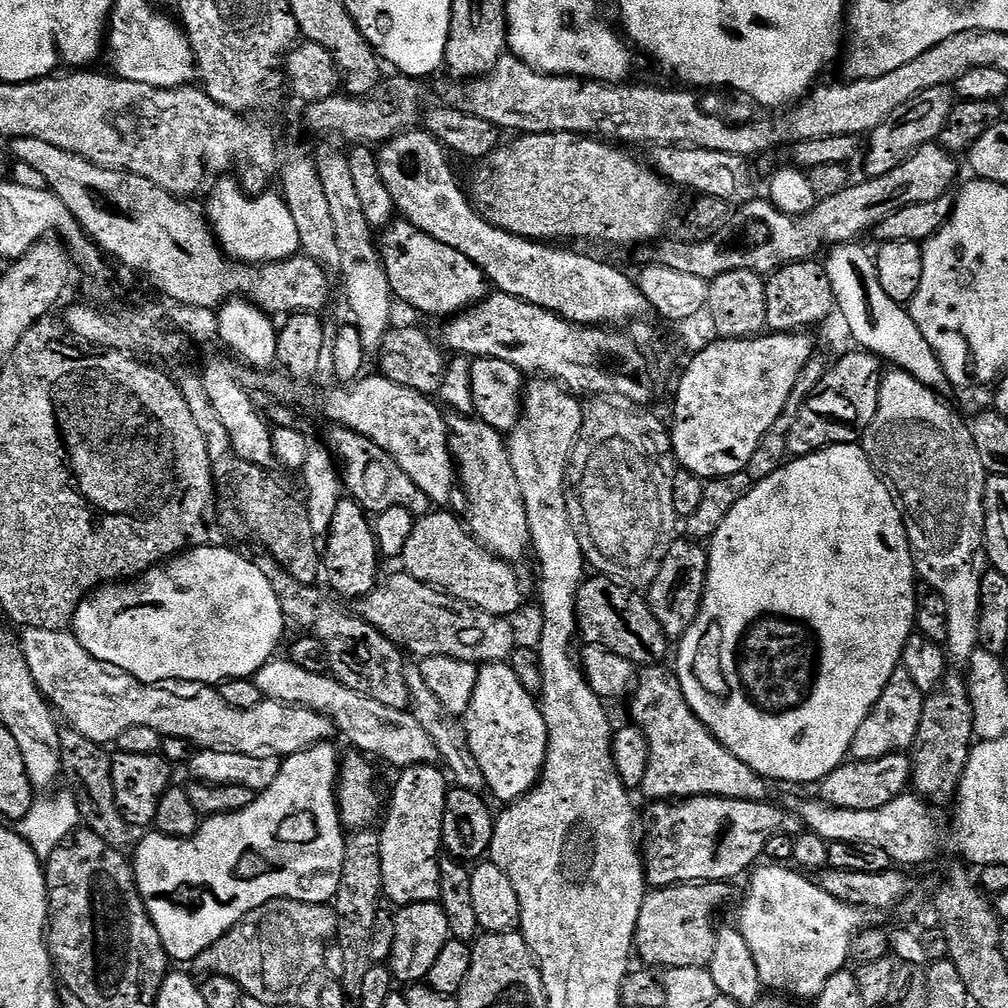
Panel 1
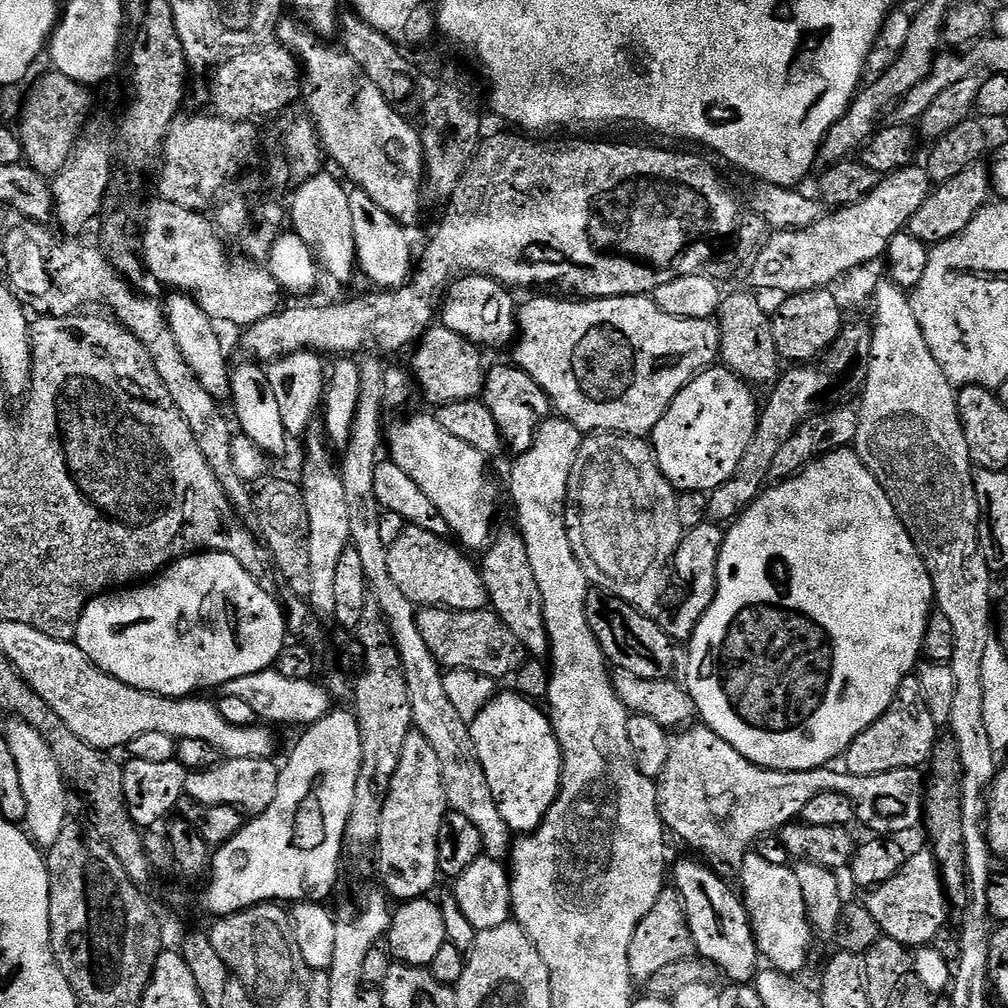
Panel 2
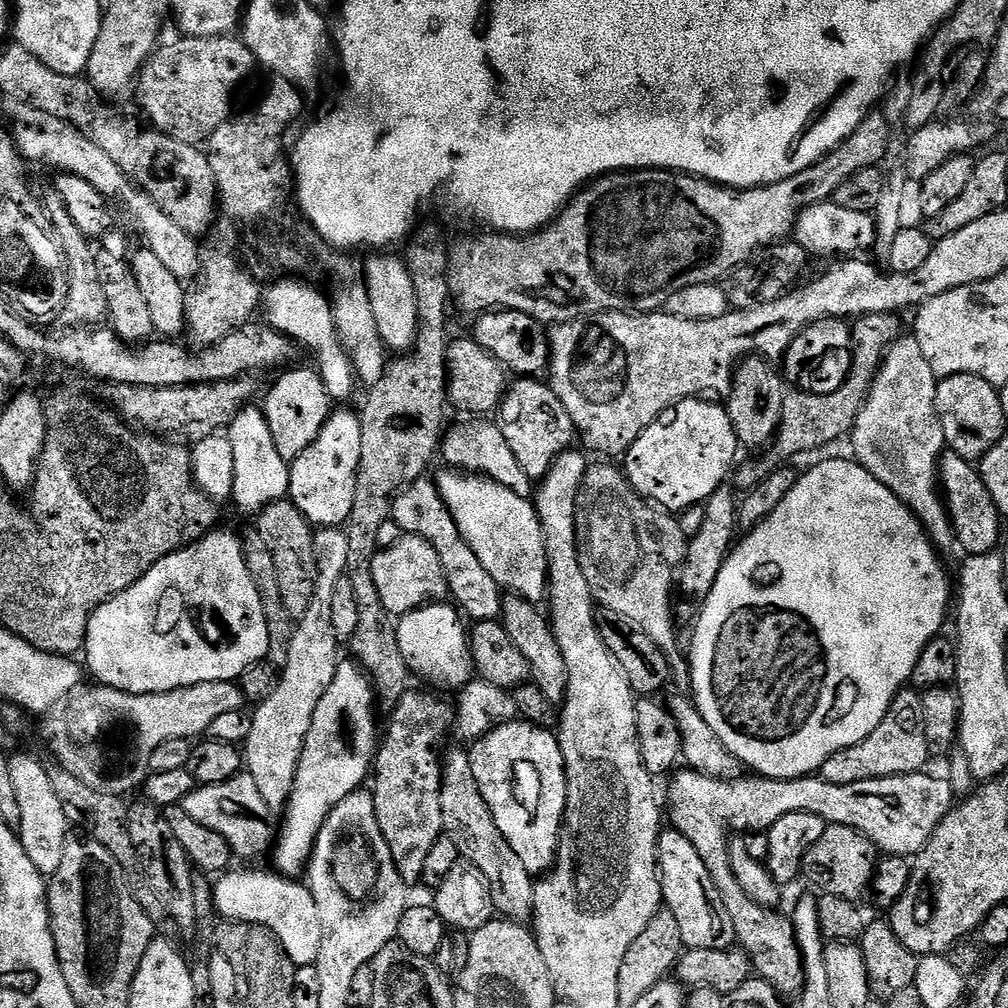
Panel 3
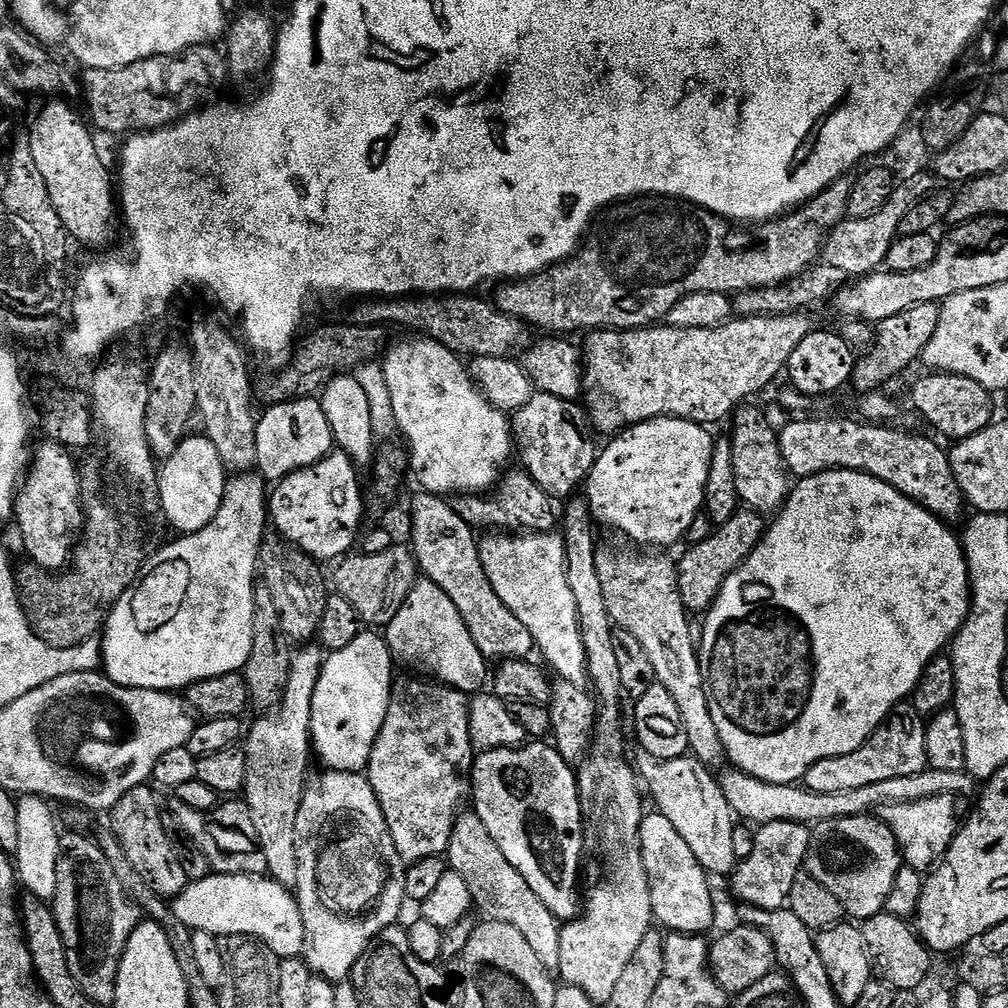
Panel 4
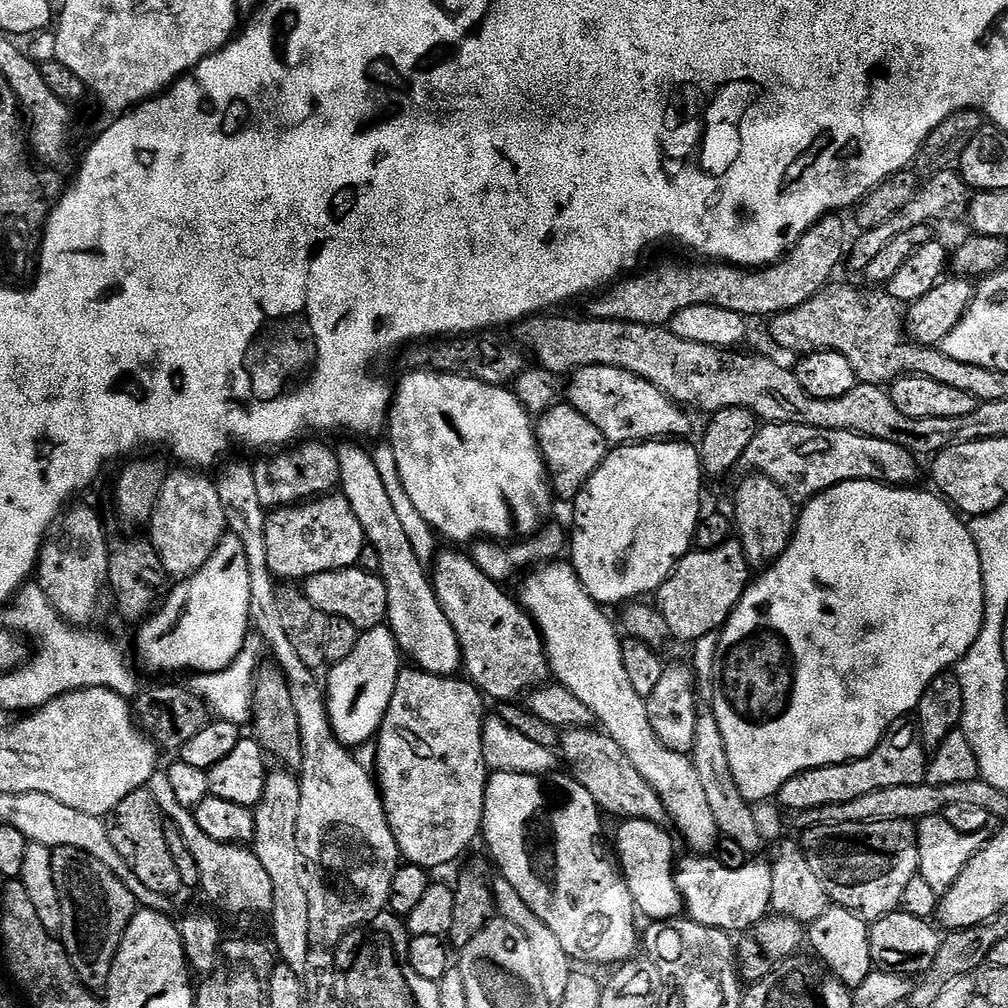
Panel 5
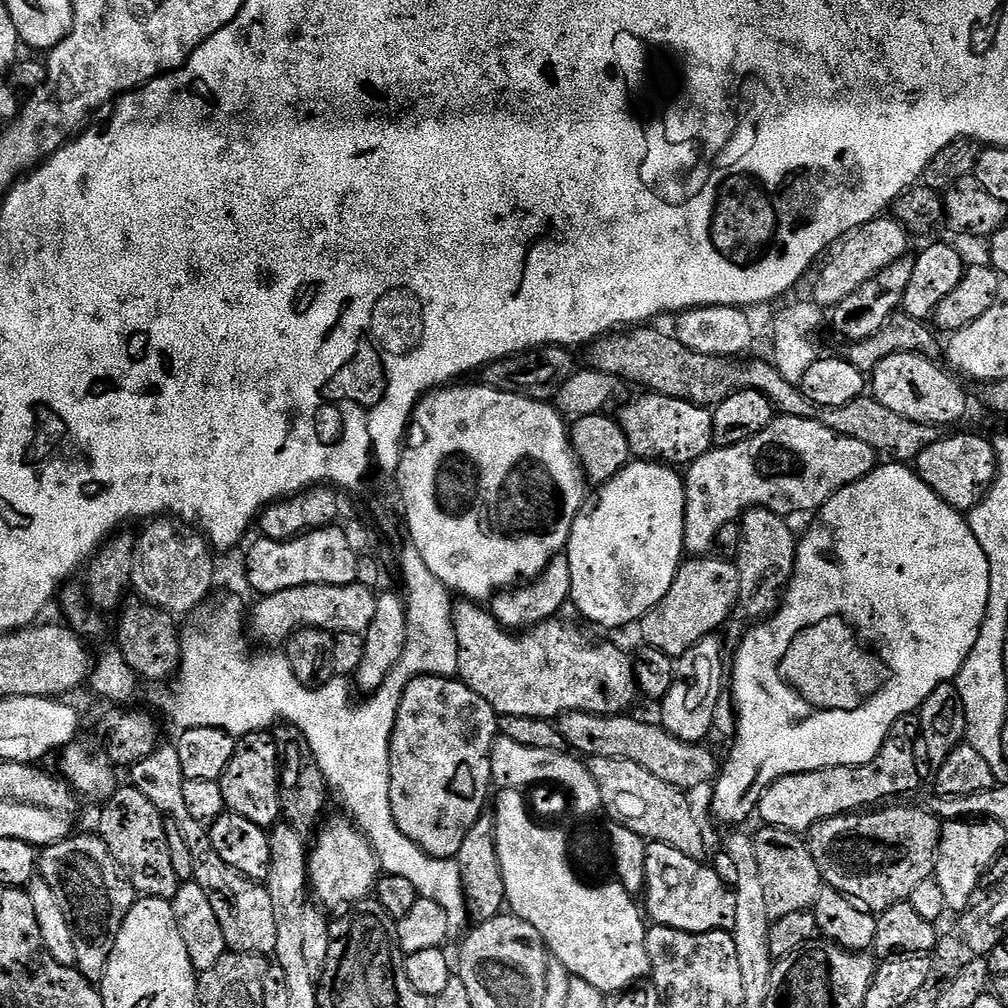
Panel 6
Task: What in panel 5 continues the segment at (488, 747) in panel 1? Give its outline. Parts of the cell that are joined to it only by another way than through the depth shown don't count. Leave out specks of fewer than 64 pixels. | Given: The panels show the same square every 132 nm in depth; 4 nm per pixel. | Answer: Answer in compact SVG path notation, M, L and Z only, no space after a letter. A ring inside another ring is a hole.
M492 772L488 777L486 798L484 799L482 840L488 843L489 854L492 855L493 862L500 867L499 875L506 882L510 882L510 886L514 886L514 890L518 890L518 894L522 894L522 902L526 902L526 906L530 906L530 910L534 910L534 914L538 914L538 918L542 918L542 922L546 922L546 926L550 926L550 931L557 936L558 943L566 950L566 954L572 956L573 961L580 962L580 960L585 960L588 964L612 964L611 966L619 966L624 961L633 959L638 952L638 928L636 932L638 913L636 911L636 903L632 900L628 883L624 880L624 874L620 871L617 861L613 859L610 852L610 857L608 857L607 850L596 841L600 836L602 809L594 802L594 798L590 798L590 790L586 790L586 786L579 784L571 775L563 775L556 780L557 786L560 787L560 793L556 796L556 808L548 808L548 796L544 793L543 779L540 776L518 774L517 772Z

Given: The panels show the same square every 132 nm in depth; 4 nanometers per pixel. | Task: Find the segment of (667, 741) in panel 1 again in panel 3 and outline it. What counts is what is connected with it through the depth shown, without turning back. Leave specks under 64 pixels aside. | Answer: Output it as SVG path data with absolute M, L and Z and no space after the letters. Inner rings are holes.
M928 770L890 778L870 778L846 786L826 782L818 774L799 776L793 780L775 780L759 774L741 774L735 779L719 780L702 772L683 771L677 771L671 777L672 785L668 788L666 812L667 815L668 812L672 815L671 827L681 832L690 841L690 846L694 846L698 854L702 854L702 863L706 865L706 870L710 870L710 878L714 878L714 886L718 886L718 894L722 894L722 902L730 914L730 922L734 922L736 944L743 948L744 953L750 958L753 973L770 986L774 986L777 993L784 998L799 997L804 984L803 956L799 950L798 939L795 938L795 926L785 913L783 916L775 907L759 905L742 890L741 883L731 869L728 828L737 828L736 832L740 834L758 832L772 828L774 822L778 822L778 818L786 818L786 814L818 814L824 819L825 825L837 824L858 830L868 839L868 843L876 845L883 855L914 858L928 845L936 827L954 806L951 779L944 777L943 780L940 776L931 776L931 771Z

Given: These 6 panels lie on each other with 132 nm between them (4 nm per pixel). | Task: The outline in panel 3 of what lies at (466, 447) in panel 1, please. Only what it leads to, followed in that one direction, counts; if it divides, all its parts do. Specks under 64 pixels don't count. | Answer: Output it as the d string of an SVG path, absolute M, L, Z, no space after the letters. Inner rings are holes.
M508 594L503 597L498 620L503 624L506 634L510 634L510 642L514 642L514 646L518 646L519 652L526 657L531 683L536 684L538 690L550 698L550 702L560 706L564 703L568 689L566 658L562 658L562 646L558 646L558 638L554 638L551 619L536 608L539 607L533 601Z

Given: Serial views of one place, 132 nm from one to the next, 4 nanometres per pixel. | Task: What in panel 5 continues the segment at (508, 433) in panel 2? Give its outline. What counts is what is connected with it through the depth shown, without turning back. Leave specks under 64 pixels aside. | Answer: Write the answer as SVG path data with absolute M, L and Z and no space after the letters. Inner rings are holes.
M557 402L545 412L539 413L534 427L536 440L540 444L540 453L544 456L544 466L548 470L548 479L552 481L553 493L559 499L561 496L562 499L568 500L567 502L575 501L578 493L590 482L594 470L598 470L598 466L602 466L602 462L608 457L610 445L607 438L602 434L602 430L598 430L598 426L594 426L594 422L590 422L590 418L578 414L578 410L574 410L567 402Z

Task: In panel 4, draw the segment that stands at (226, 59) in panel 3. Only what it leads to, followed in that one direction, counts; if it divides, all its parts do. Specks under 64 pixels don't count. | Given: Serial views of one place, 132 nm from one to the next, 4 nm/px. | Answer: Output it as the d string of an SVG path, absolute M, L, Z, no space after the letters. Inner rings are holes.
M211 43L200 44L197 48L188 48L175 56L153 56L151 60L139 60L130 66L114 70L84 68L84 100L88 103L88 112L92 115L90 124L97 133L109 132L112 136L146 132L157 128L166 128L176 123L185 114L197 111L196 88L212 88L226 77L226 60Z

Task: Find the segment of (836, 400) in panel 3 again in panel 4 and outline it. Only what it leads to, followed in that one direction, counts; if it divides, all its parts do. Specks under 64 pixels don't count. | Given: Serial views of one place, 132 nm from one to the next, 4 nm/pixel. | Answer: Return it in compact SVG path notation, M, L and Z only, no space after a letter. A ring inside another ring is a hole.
M923 304L913 306L911 310L902 310L902 314L894 314L894 318L886 318L875 325L872 349L856 361L856 369L852 372L851 387L856 387L860 394L879 392L895 378L899 372L904 372L915 360L924 355L926 346L934 338L934 330L938 330L940 304Z

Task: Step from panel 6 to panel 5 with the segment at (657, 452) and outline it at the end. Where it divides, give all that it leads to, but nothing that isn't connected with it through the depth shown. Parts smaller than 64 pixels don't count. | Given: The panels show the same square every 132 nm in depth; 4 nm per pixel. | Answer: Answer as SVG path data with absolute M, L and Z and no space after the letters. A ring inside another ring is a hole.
M586 366L571 373L566 384L566 400L578 414L590 418L607 438L609 445L638 444L645 440L688 438L692 420L676 401L670 399L658 386L646 382L630 370L618 366Z

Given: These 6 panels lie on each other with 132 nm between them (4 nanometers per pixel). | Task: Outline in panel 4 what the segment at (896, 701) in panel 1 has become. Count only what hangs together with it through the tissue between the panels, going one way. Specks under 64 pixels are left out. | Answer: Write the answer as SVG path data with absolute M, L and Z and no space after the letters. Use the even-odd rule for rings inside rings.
M911 703L897 704L892 713L872 732L872 736L858 750L834 758L822 758L806 770L803 787L814 794L839 794L845 790L859 790L861 786L871 786L886 782L889 778L906 778L918 774L928 767L926 758L926 730L928 725L920 711Z

